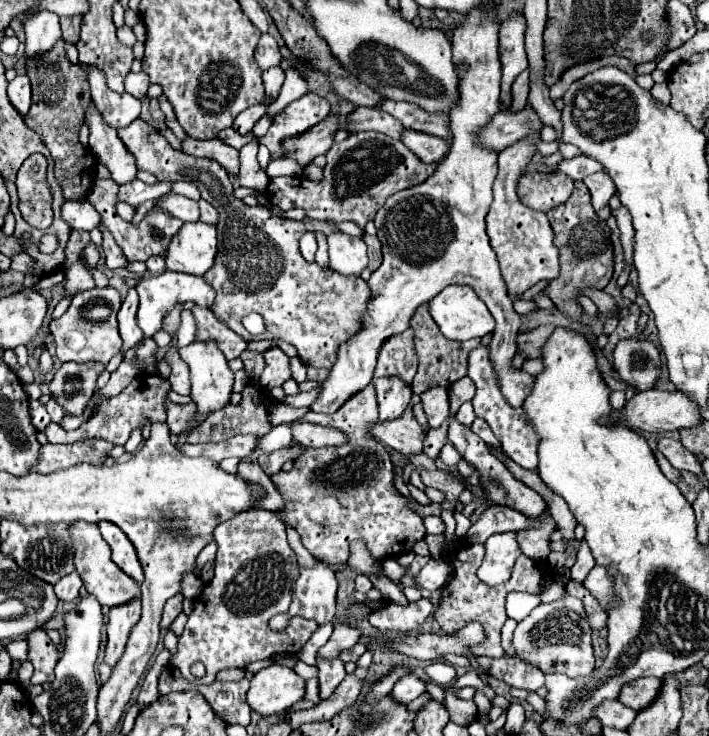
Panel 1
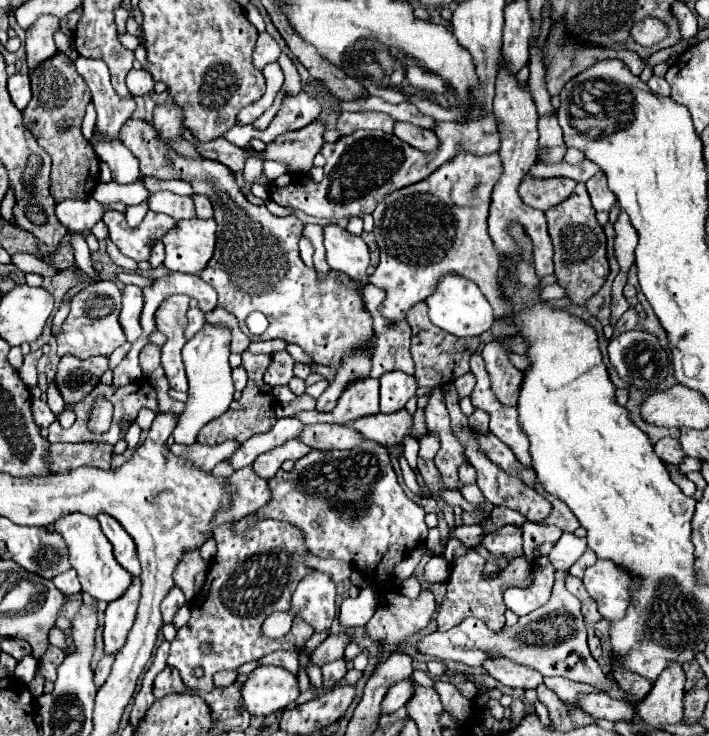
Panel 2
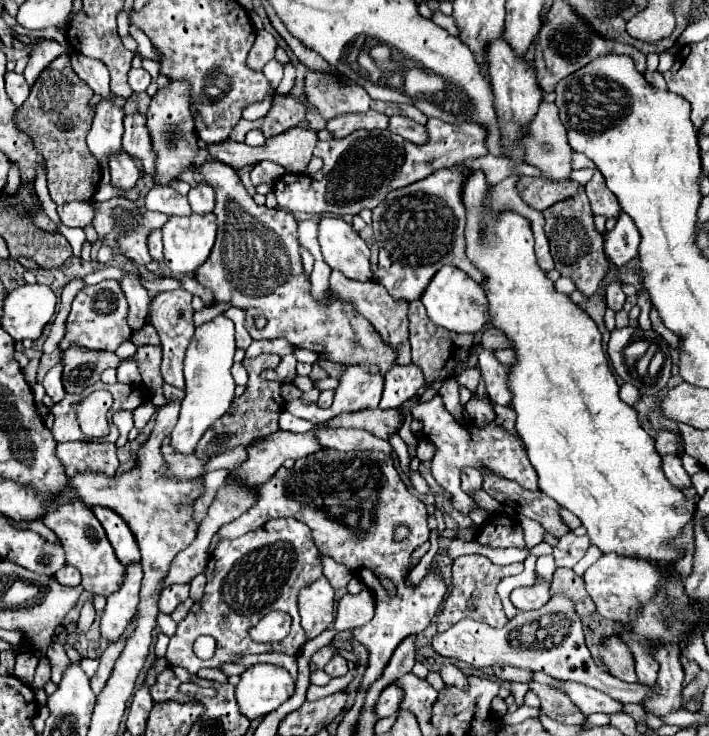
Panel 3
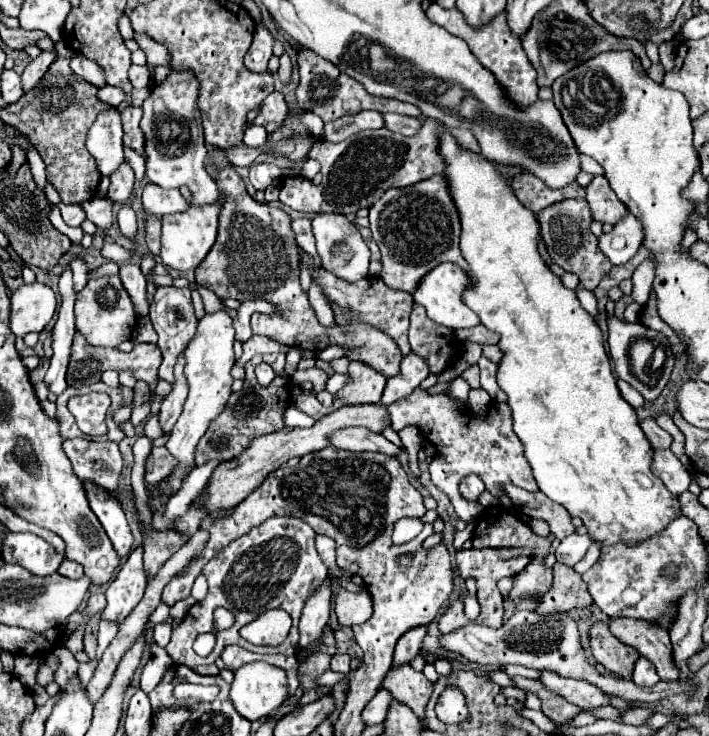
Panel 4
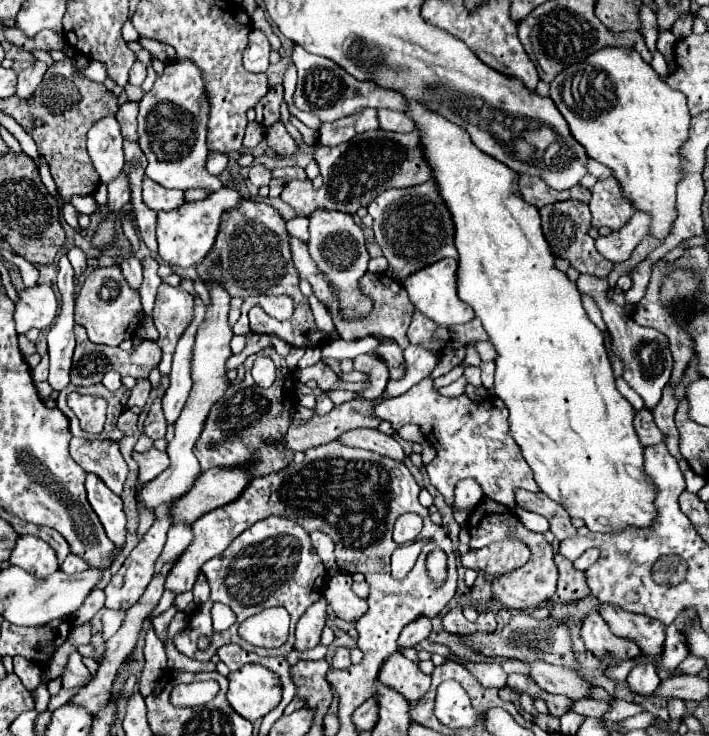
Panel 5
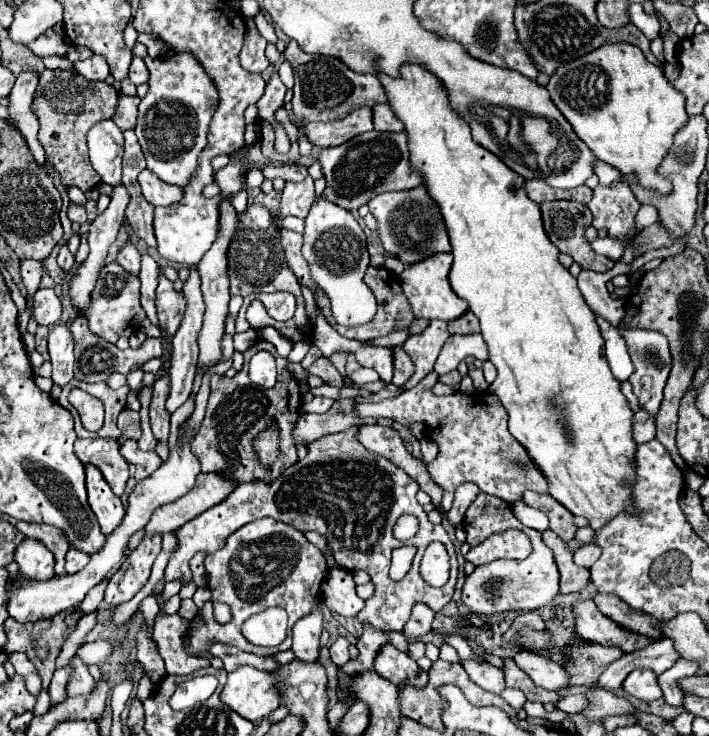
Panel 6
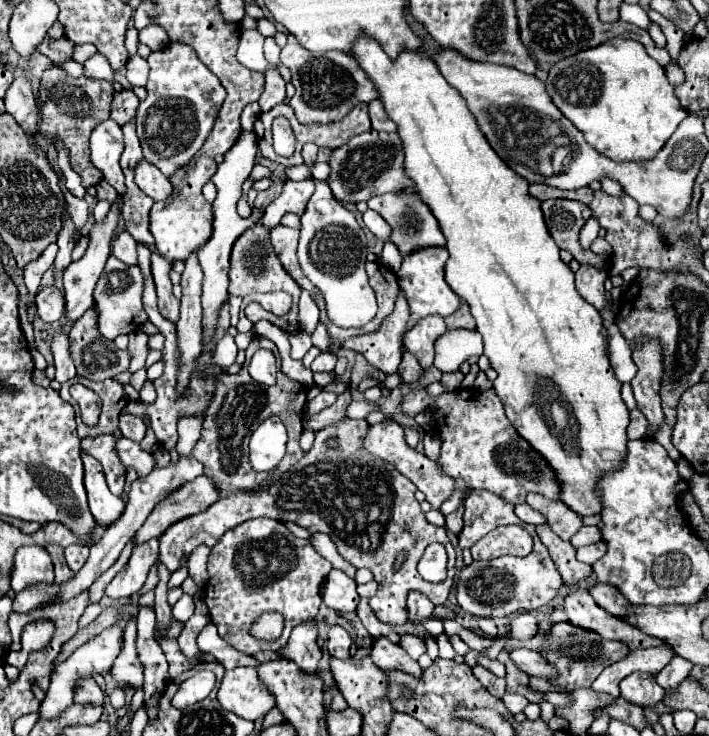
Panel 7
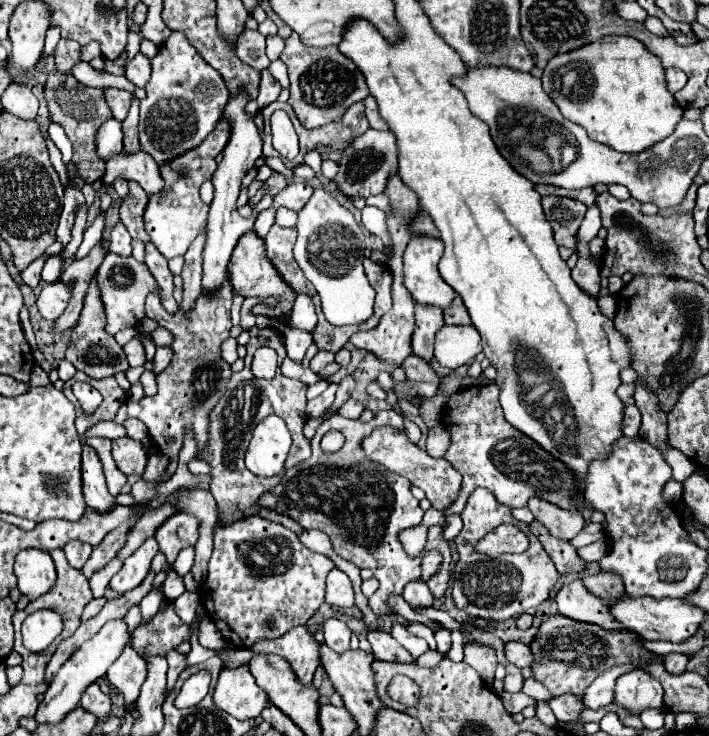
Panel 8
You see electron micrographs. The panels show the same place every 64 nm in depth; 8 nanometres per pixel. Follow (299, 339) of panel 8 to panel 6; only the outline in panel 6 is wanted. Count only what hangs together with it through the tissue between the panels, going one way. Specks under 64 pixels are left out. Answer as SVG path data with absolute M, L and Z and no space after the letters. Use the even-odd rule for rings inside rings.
M298 342L298 344L294 344L294 348L292 348L292 352L288 354L286 360L288 362L300 362L306 356L308 348L310 348L310 342Z

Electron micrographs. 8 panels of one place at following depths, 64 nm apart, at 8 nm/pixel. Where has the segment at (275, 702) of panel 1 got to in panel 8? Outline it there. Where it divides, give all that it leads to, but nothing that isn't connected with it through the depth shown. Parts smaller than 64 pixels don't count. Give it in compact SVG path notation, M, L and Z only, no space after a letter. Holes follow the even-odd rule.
M248 666L224 668L220 672L214 690L214 702L218 708L226 710L238 720L258 718L262 708L270 704L266 692L256 684Z

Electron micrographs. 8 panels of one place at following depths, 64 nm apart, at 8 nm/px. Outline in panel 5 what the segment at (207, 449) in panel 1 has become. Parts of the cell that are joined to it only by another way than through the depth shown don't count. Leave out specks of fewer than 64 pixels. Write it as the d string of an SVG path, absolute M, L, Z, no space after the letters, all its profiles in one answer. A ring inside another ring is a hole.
M152 448L150 452L144 452L144 454L134 452L134 460L138 462L138 468L140 468L138 478L142 484L148 484L150 480L154 480L154 476L162 474L170 466L168 454L162 450L156 450L156 448Z

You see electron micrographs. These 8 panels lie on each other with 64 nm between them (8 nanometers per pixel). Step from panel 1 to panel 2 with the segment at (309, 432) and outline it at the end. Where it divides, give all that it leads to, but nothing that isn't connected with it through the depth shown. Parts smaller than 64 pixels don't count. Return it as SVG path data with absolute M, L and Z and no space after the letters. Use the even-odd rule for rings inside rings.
M308 424L298 438L316 450L348 450L358 446L364 436L348 426Z

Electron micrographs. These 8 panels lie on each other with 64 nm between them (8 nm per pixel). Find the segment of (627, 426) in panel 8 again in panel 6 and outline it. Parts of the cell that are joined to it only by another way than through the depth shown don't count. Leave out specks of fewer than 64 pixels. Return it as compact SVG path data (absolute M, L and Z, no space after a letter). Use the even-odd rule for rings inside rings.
M638 410L634 414L634 440L638 444L650 442L656 438L656 426L654 426L654 418L650 414L646 414L644 410Z

